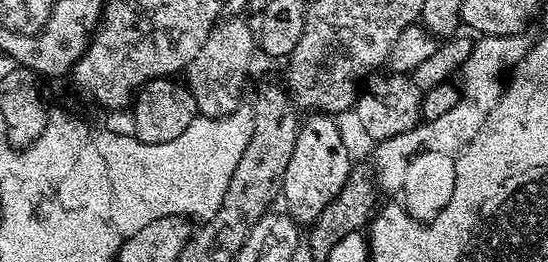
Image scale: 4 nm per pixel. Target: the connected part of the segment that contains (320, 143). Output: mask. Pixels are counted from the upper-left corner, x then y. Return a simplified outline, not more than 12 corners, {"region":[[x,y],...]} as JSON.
{"region":[[333,116],[301,122],[282,176],[285,212],[312,223],[346,182]]}

